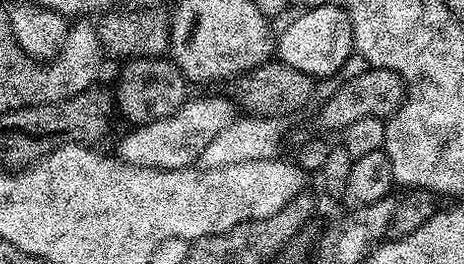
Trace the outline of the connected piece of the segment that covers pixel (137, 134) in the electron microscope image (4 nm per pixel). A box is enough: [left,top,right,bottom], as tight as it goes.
[116,95,235,171]

